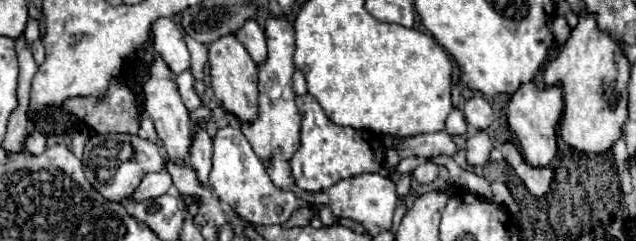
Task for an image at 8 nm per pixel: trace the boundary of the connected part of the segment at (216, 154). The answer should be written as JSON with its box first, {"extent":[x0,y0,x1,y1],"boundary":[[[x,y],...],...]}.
{"extent":[209,126,309,224],"boundary":[[[223,126],[213,138],[213,166],[209,174],[209,186],[219,200],[229,204],[243,220],[251,224],[285,224],[293,210],[309,206],[303,204],[303,200],[299,200],[293,192],[275,188],[267,176],[265,164],[259,160],[259,156],[255,156],[251,144],[237,126]]]}

